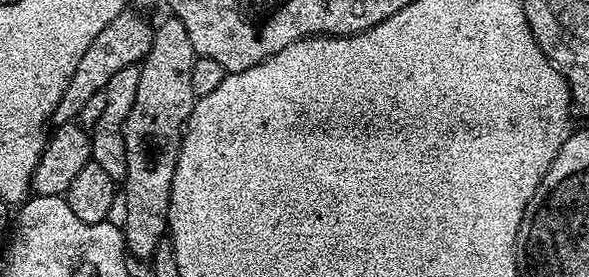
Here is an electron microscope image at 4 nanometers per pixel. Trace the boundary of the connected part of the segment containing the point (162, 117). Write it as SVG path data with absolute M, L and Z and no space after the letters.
M167 17L163 24L154 28L155 36L149 45L149 53L138 64L141 81L137 84L137 97L133 100L133 109L125 121L125 177L121 184L121 197L125 201L123 214L123 245L132 260L149 261L155 255L157 245L165 242L168 234L169 197L173 189L173 173L177 169L177 157L183 140L183 129L195 104L197 96L193 93L191 78L193 65L197 58L193 41L189 41L189 32L181 21Z

